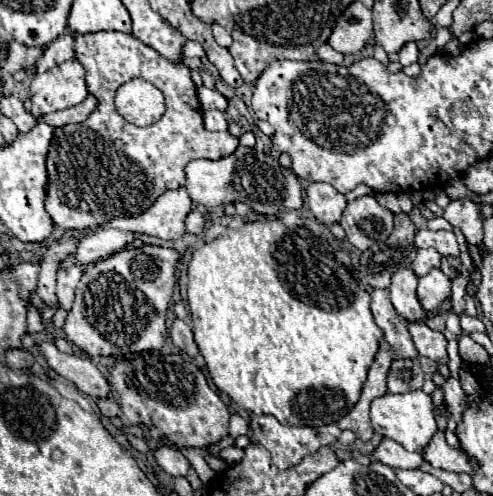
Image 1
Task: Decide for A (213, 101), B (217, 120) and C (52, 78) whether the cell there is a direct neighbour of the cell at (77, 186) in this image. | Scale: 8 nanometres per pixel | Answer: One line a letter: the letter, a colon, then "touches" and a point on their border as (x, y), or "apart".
A: touches (198, 100)
B: touches (207, 128)
C: touches (84, 75)

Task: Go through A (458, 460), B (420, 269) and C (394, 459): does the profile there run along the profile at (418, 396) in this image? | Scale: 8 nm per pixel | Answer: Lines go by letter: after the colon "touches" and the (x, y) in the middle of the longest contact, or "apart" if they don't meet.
A: touches (435, 421)
B: apart
C: touches (402, 445)

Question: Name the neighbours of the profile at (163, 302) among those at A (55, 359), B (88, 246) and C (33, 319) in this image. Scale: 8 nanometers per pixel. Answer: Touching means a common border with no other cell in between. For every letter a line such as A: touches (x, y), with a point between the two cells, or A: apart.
A: touches (86, 355)
B: touches (105, 257)
C: apart

